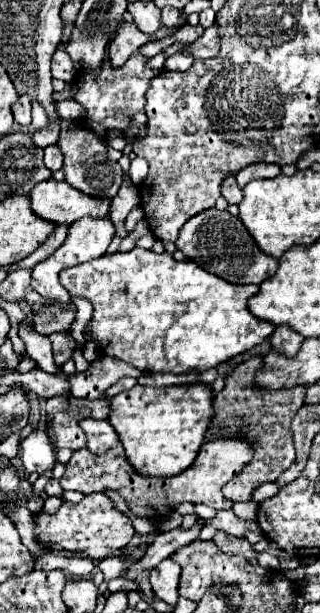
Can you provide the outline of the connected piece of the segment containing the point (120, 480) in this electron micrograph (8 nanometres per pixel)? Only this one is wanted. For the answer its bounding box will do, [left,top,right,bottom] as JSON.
[59,438,253,520]

